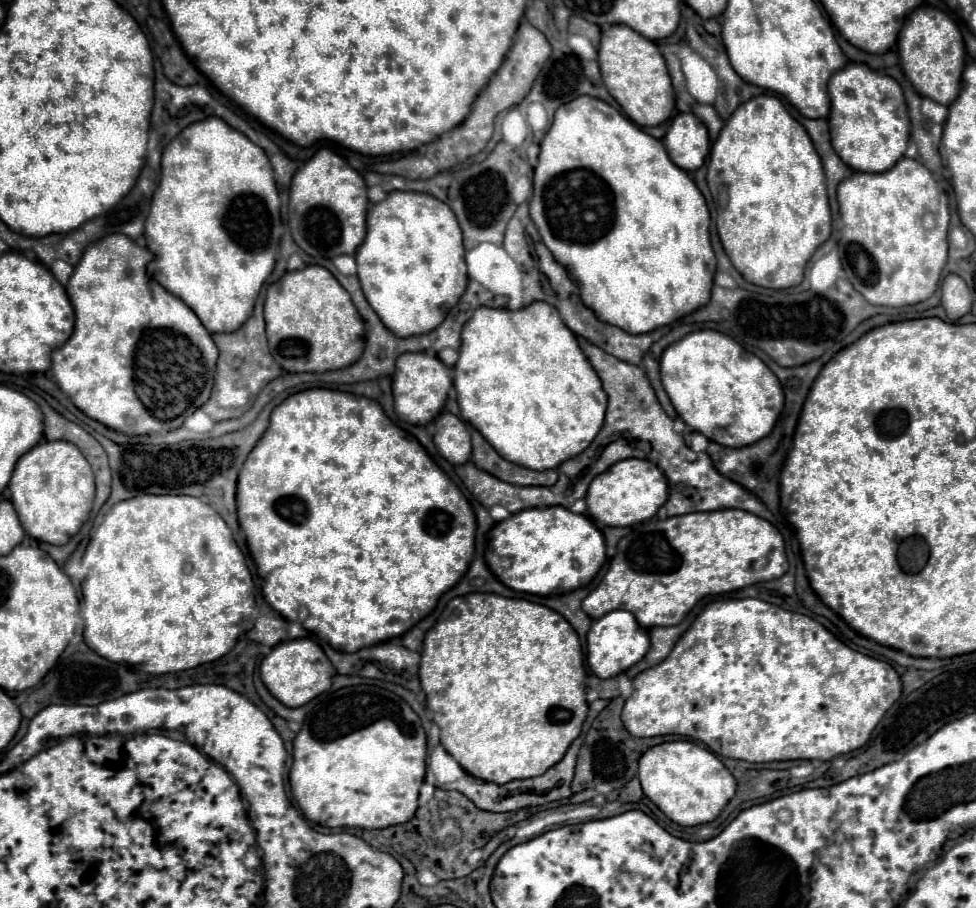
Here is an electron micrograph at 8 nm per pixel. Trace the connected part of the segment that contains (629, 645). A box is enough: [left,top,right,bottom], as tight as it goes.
[587,610,649,678]

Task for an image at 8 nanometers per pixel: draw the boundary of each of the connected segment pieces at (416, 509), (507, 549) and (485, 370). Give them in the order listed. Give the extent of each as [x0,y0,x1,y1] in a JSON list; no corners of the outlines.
[[237,388,475,652],[485,506,605,596],[453,300,607,472]]

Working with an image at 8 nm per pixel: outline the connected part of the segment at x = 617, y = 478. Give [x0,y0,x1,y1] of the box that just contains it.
[587,458,669,526]

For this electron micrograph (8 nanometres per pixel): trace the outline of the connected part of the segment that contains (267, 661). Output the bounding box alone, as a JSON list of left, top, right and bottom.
[261,638,335,708]

